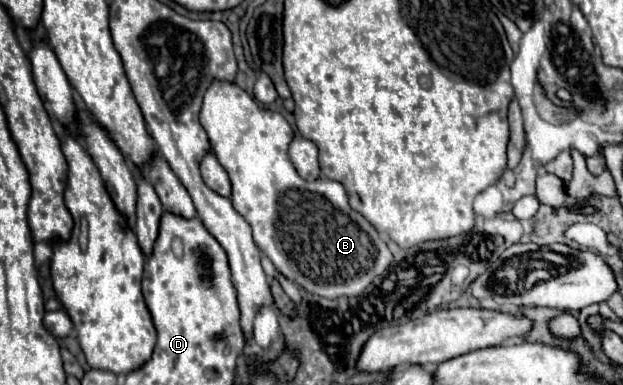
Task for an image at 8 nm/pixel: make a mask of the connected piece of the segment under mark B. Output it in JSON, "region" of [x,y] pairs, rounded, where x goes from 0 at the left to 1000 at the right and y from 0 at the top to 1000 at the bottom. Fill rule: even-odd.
{"region":[[[345,208],[326,260],[323,327],[339,358],[352,426],[371,462],[374,540],[400,577],[409,634],[429,660],[445,706],[451,706],[461,727],[474,732],[499,764],[518,764],[518,774],[563,774],[583,764],[586,748],[628,691],[628,649],[608,603],[560,535],[554,488],[544,473],[512,462],[509,494],[496,494],[496,473],[477,452],[461,400],[464,369],[470,364],[470,338],[448,291],[419,286],[416,270],[380,218]]]}

